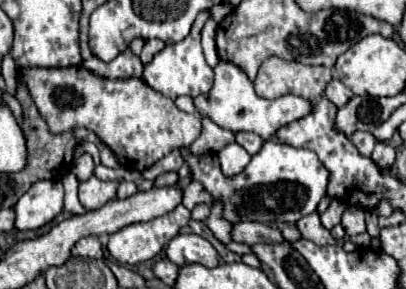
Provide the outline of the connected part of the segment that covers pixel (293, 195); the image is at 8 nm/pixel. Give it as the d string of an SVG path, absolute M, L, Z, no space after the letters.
M274 140L264 142L260 154L252 156L246 170L236 178L226 178L222 174L216 154L194 156L186 148L182 148L182 154L184 160L192 166L192 178L202 182L214 200L224 200L224 218L230 222L298 222L302 216L316 210L318 202L322 196L326 196L328 190L330 172L324 168L314 150L276 144Z

